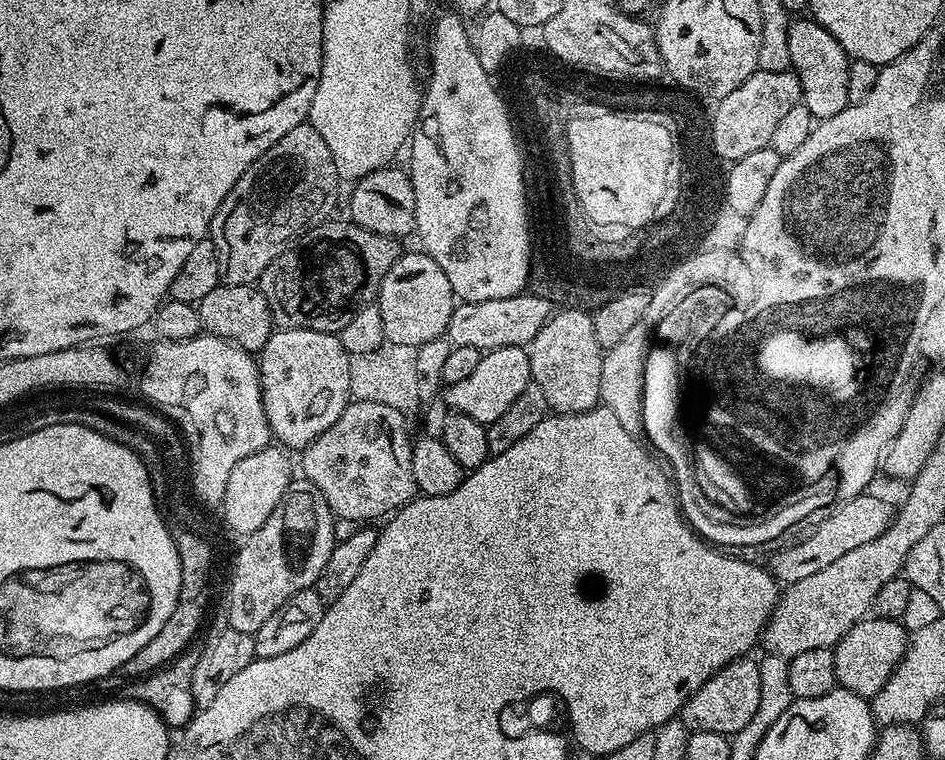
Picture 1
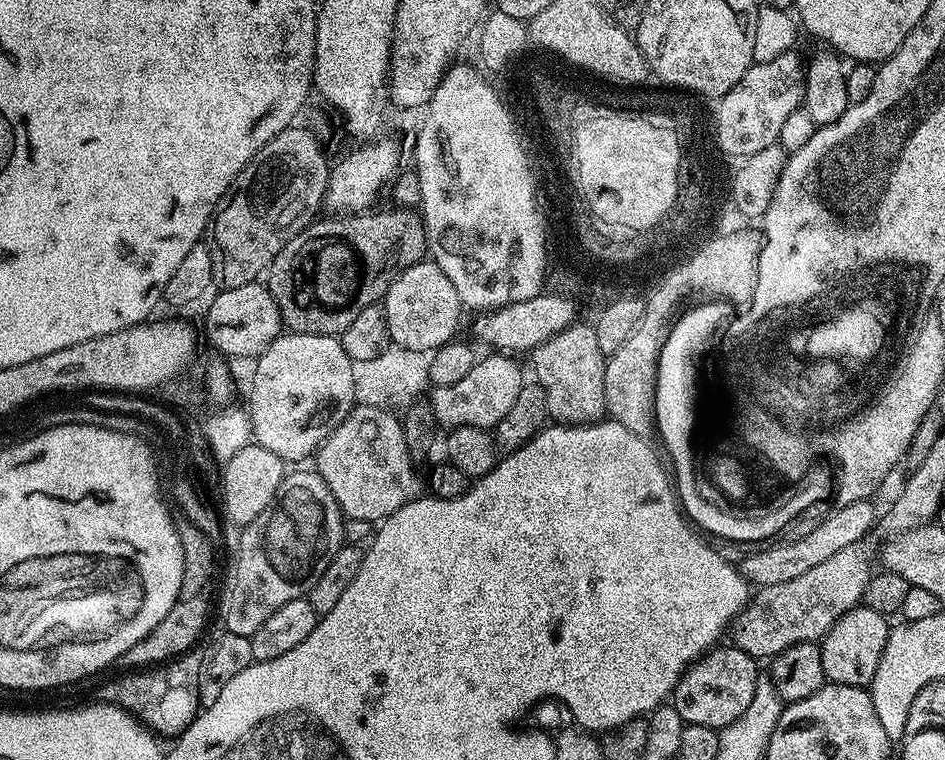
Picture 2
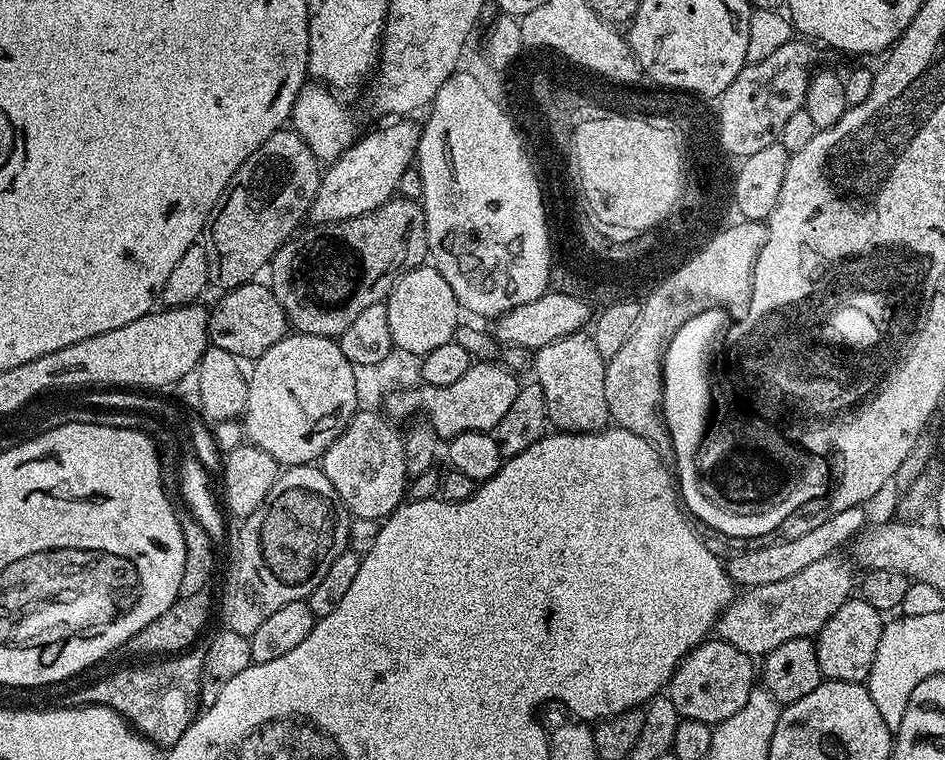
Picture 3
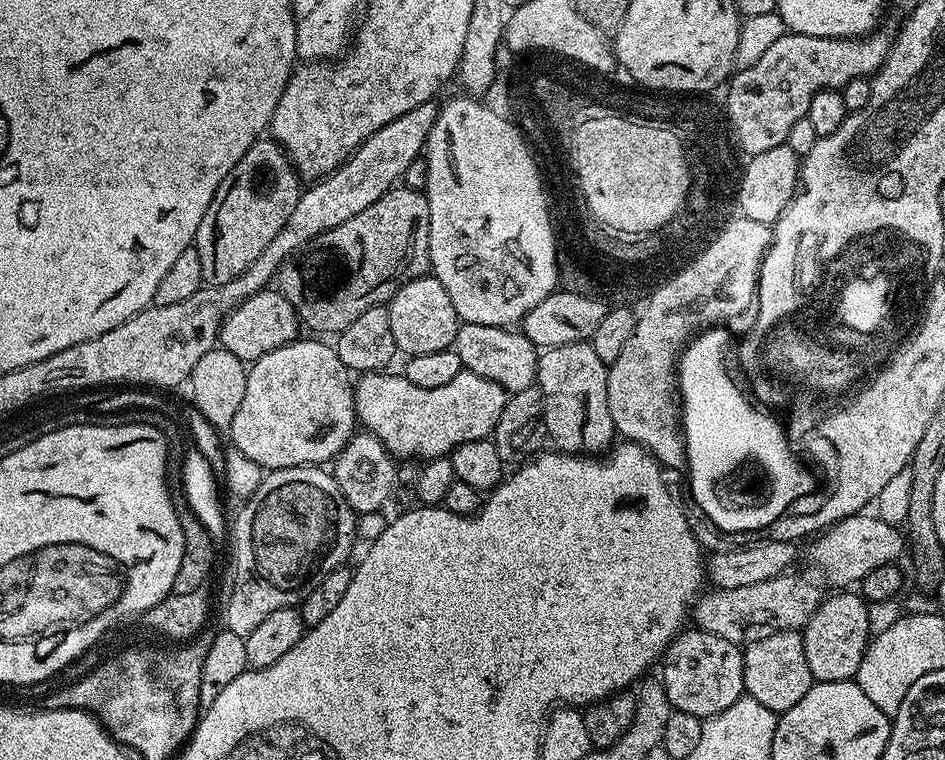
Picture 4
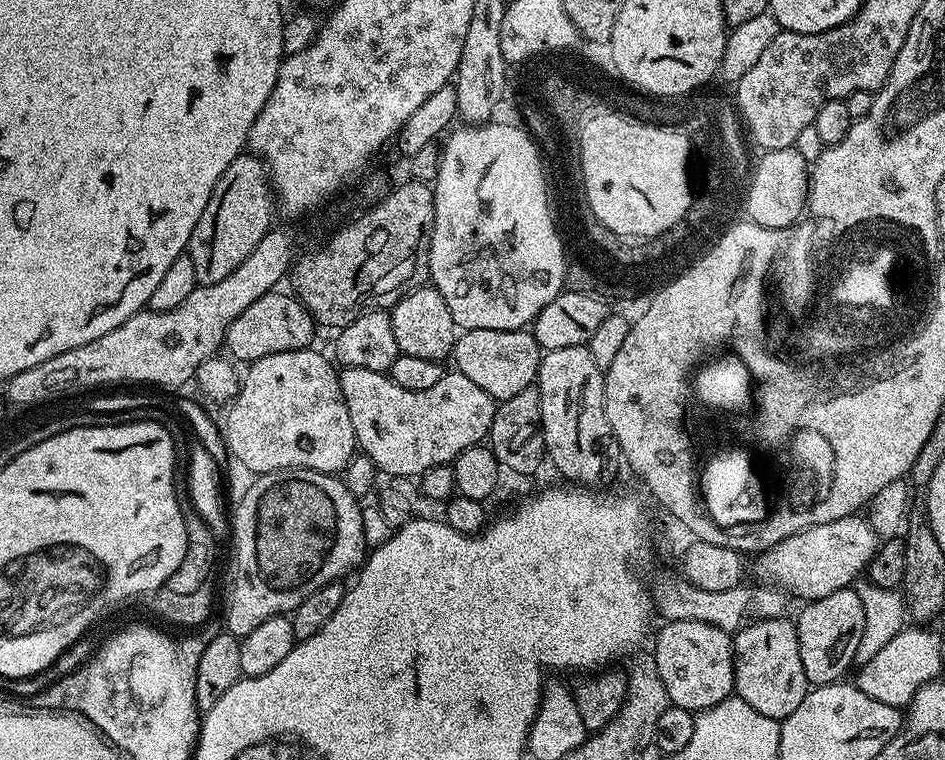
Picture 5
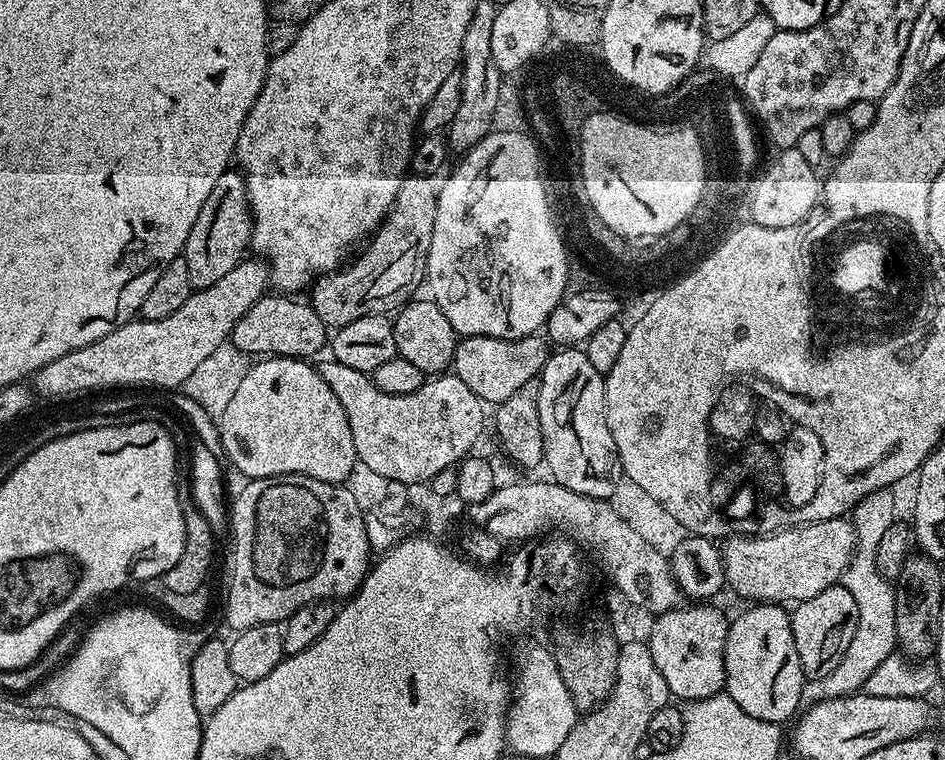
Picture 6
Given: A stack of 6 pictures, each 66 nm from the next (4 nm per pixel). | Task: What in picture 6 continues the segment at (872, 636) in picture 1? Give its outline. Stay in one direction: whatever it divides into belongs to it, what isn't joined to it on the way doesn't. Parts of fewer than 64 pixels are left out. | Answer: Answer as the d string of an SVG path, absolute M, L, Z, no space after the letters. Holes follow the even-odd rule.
M843 583L831 584L826 590L822 590L822 594L814 594L814 598L799 601L791 609L790 615L794 646L798 646L798 658L802 662L805 677L808 680L826 678L832 673L834 666L842 662L860 621L854 594L850 594Z

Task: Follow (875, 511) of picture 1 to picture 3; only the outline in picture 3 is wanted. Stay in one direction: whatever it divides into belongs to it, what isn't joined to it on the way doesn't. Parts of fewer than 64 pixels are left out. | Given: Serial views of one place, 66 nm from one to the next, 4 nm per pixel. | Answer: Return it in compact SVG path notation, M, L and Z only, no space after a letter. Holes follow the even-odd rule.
M859 507L846 510L842 514L835 514L834 517L827 518L826 522L822 522L822 526L815 527L802 538L764 542L761 543L764 544L761 548L752 548L749 552L740 550L736 558L727 561L728 576L732 579L733 585L744 590L770 586L770 582L782 582L786 578L791 578L793 574L806 570L806 566L814 566L818 558L839 553L844 543L845 547L849 541L859 536L866 524L864 511L863 507Z

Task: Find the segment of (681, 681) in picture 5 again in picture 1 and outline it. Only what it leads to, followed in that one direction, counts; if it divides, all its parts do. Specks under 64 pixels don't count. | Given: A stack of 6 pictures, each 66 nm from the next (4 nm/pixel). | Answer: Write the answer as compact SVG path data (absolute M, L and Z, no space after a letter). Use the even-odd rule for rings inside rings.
M752 658L732 660L722 670L714 673L697 692L692 693L692 696L680 709L678 719L685 724L689 733L713 732L731 738L746 726L746 722L750 722L750 718L754 718L754 714L758 710L758 698L762 698L762 678L760 677L759 663L755 659L752 661Z

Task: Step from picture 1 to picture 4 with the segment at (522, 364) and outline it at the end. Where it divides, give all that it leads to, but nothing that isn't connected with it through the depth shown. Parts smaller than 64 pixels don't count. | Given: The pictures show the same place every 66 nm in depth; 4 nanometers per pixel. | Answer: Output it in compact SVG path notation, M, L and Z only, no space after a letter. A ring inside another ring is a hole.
M381 370L361 375L355 381L354 391L357 421L363 431L379 438L393 458L416 458L420 455L420 460L427 462L436 456L448 456L466 442L489 439L496 431L498 418L502 418L502 410L509 398L509 393L498 382L467 370L460 371L451 382L446 382L446 386L434 386L434 390L422 390L422 386L414 386L403 374L391 376L390 373Z

